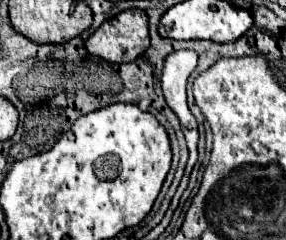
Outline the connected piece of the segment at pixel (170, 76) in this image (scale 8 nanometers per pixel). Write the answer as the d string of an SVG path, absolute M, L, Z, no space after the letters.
M193 49L173 51L165 57L163 75L161 75L165 101L177 113L177 117L181 121L181 129L183 129L187 145L189 145L189 157L193 157L193 161L197 161L199 133L197 133L197 121L195 121L193 113L187 107L185 87L187 87L189 75L197 67L197 59L199 59L199 55Z

